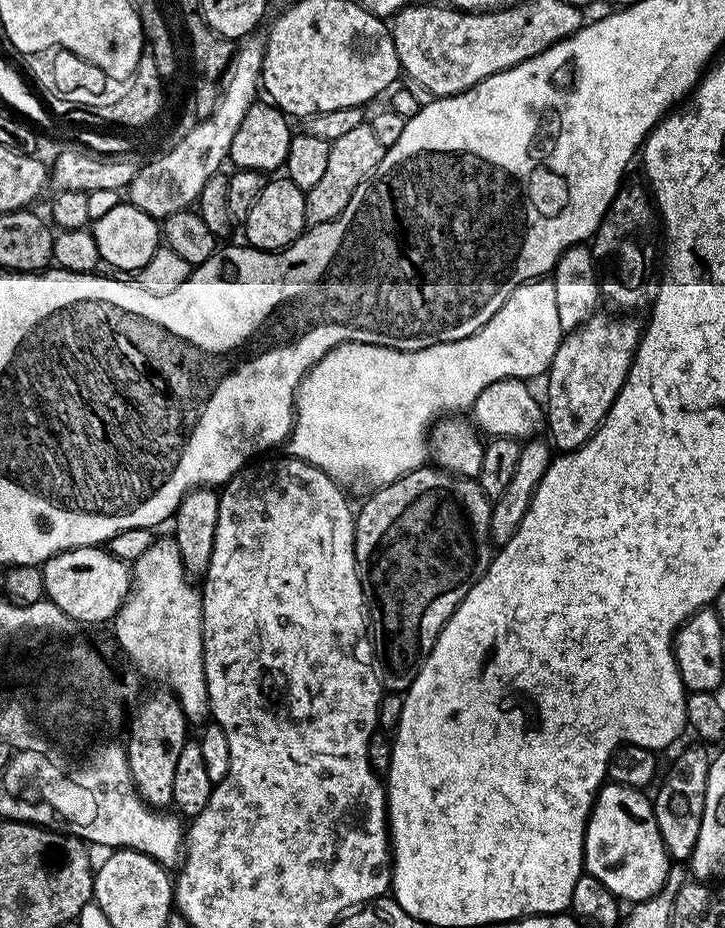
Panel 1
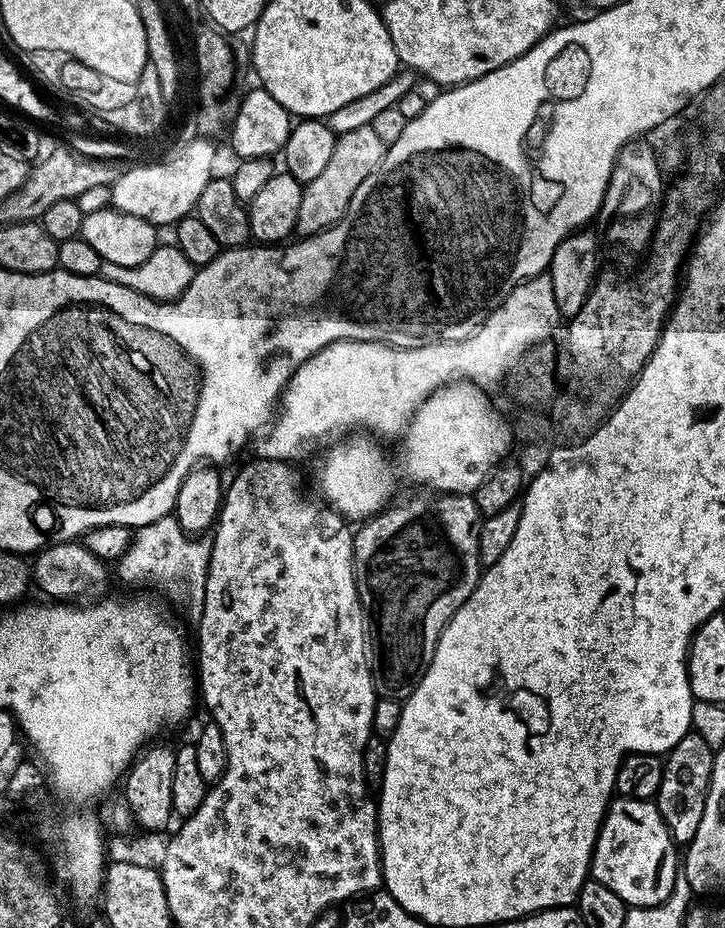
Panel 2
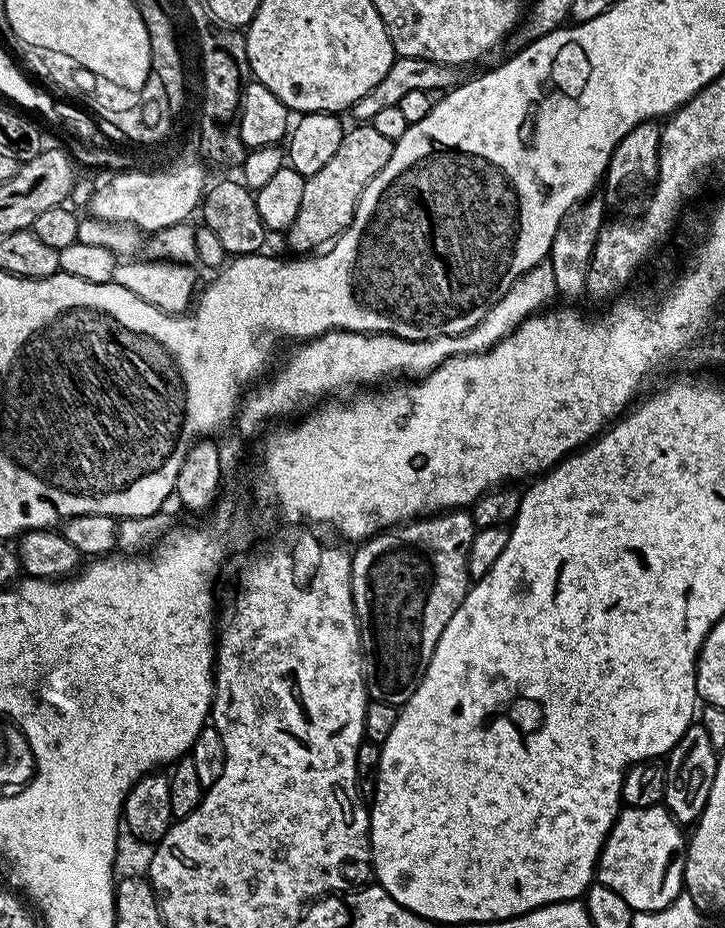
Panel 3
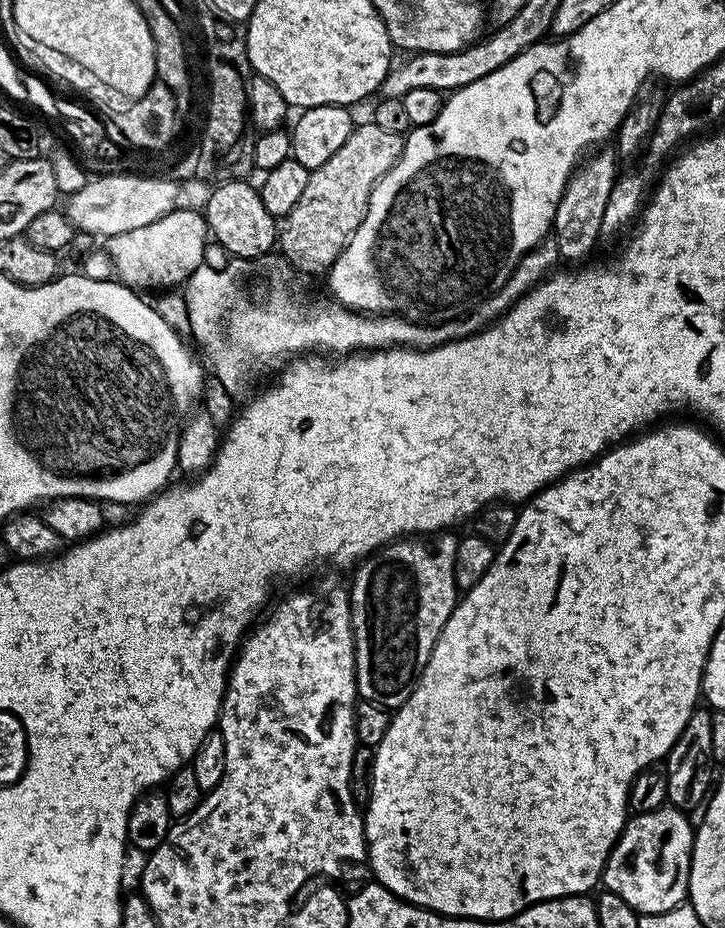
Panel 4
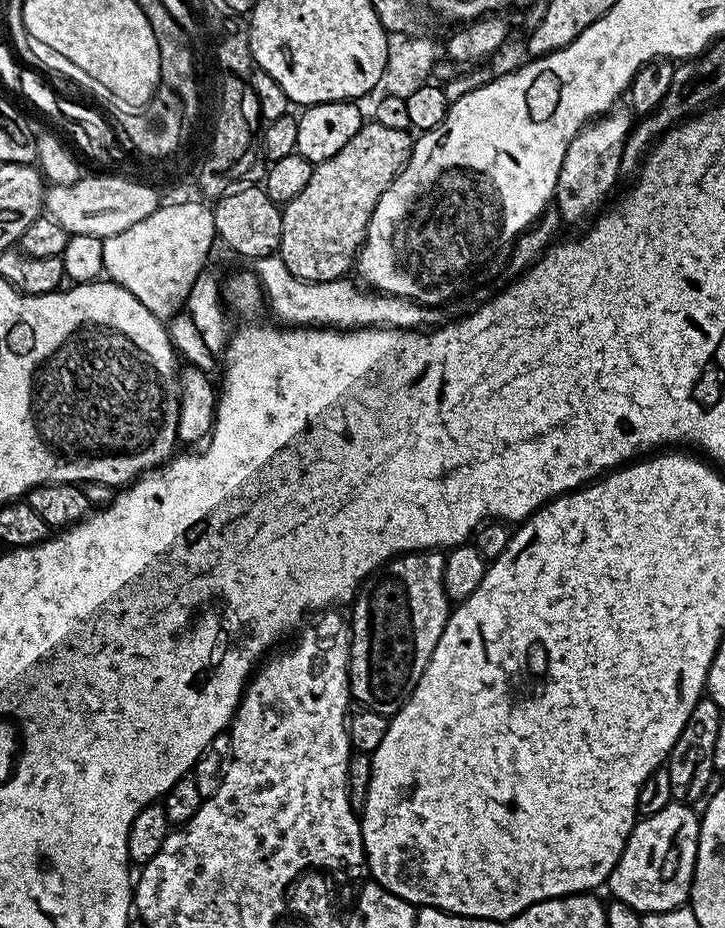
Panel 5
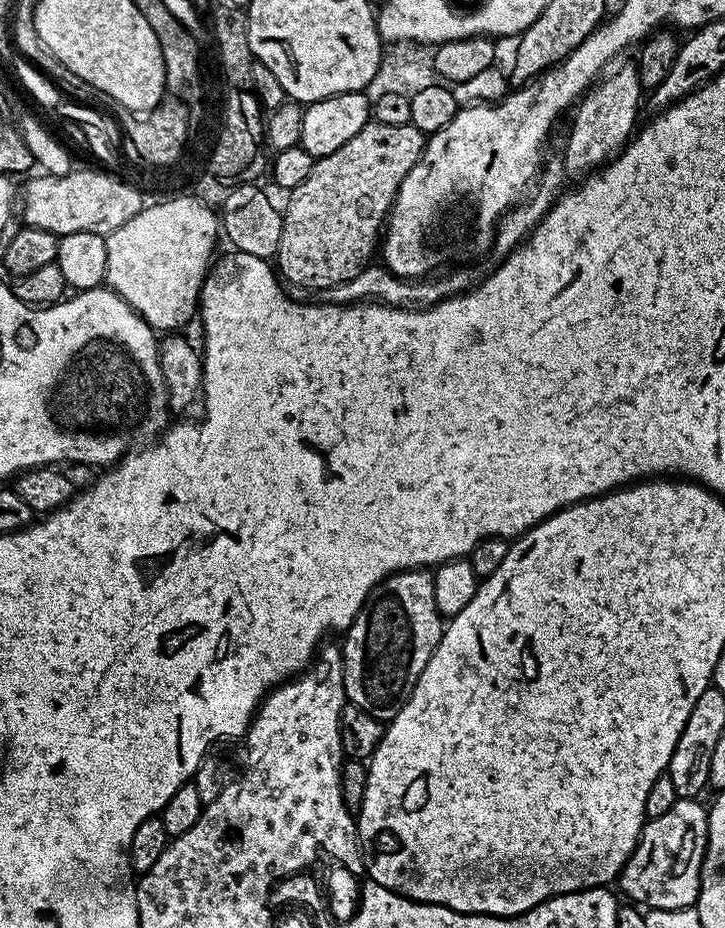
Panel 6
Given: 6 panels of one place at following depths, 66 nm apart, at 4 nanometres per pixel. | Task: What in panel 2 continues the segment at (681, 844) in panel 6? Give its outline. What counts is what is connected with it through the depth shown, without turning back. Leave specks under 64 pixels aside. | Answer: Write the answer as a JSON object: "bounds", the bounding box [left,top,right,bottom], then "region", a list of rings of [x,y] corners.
{"bounds":[591,796,678,908],"region":[[[616,796],[604,813],[596,845],[592,847],[591,879],[610,886],[627,905],[649,908],[672,896],[677,875],[678,845],[672,840],[666,822],[662,822],[655,803]]]}

